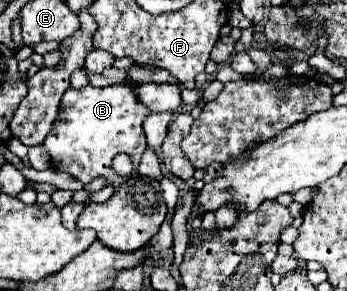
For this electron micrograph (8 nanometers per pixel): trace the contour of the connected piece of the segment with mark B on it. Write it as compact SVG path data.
M88 84L80 90L70 88L70 98L62 98L58 120L44 140L44 146L52 156L52 166L74 176L80 182L92 182L94 178L104 176L106 184L116 190L118 184L126 182L128 178L114 174L110 162L116 154L126 152L130 154L134 164L132 176L138 174L138 164L146 150L142 122L148 114L150 110L146 110L146 106L138 102L132 84L114 84L106 88L94 88Z

